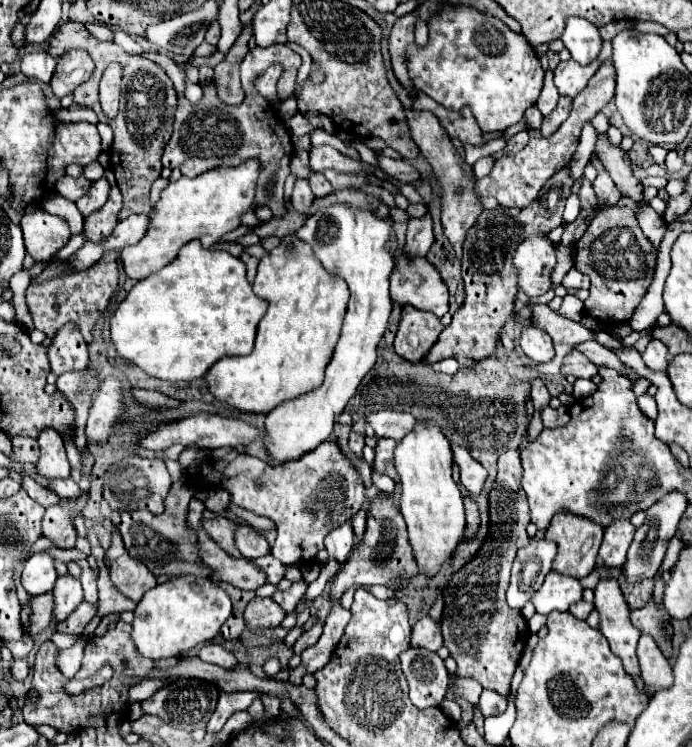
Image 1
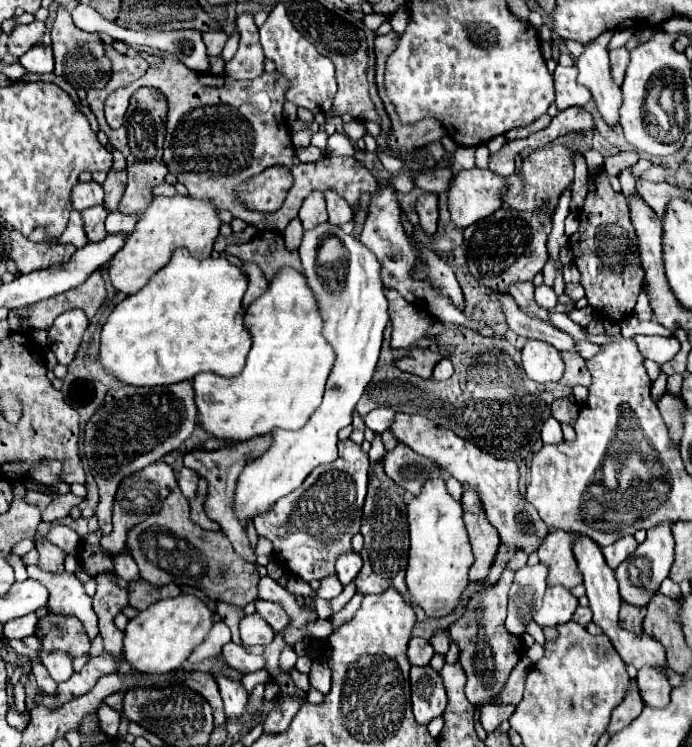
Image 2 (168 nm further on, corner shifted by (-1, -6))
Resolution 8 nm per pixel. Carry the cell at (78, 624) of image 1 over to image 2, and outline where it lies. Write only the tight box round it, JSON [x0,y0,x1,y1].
[35,613,89,659]

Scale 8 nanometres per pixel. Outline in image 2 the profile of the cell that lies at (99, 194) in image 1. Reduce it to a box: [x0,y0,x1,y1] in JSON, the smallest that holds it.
[81,207,107,243]

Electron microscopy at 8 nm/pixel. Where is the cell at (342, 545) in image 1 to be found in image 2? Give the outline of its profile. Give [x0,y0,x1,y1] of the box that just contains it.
[337,553,361,585]

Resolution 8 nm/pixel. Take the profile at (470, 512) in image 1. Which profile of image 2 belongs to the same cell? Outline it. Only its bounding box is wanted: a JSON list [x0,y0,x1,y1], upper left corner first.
[461,483,501,583]

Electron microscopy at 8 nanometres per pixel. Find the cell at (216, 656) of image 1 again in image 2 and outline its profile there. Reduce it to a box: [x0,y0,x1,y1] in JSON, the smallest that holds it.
[217,677,247,721]

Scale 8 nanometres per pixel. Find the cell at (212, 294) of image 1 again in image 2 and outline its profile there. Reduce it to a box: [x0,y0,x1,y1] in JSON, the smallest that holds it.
[99,249,251,385]

